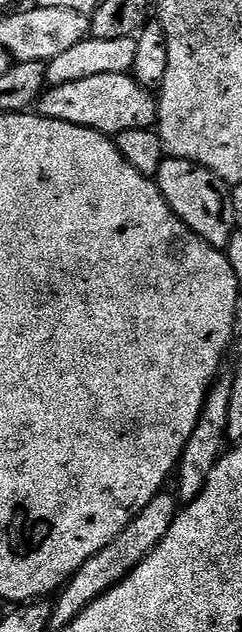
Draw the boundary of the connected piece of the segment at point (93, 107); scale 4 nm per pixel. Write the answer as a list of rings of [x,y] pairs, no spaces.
[[[130,74],[98,75],[85,77],[85,81],[69,81],[65,85],[48,86],[37,100],[37,111],[46,119],[56,119],[78,127],[88,127],[101,132],[102,135],[113,137],[125,129],[151,127],[157,119],[157,99],[148,88],[141,86]]]

